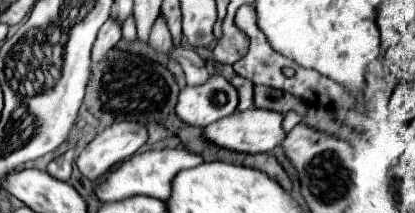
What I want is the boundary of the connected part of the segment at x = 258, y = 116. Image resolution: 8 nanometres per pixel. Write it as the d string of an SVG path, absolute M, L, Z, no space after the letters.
M251 107L247 111L235 111L229 117L223 117L221 121L215 121L213 125L205 127L205 137L213 141L215 145L227 147L231 151L241 151L241 153L267 153L279 147L287 133L283 129L283 113L269 111L269 109L257 109Z

